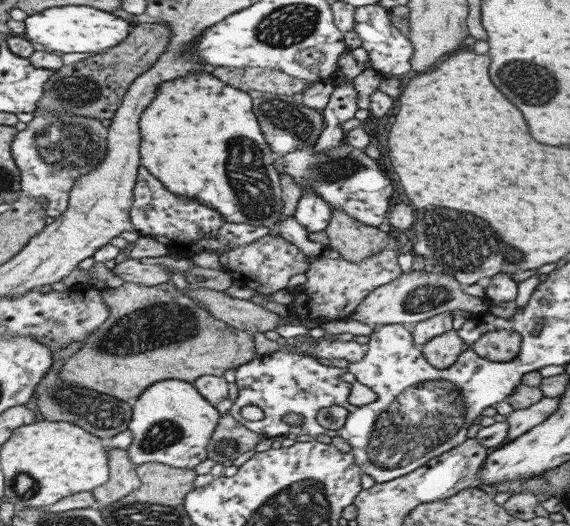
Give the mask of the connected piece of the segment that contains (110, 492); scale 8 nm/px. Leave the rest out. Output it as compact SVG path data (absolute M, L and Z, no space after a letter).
M110 449L107 454L108 478L91 490L98 508L107 507L140 486L136 466L128 458L126 450Z

